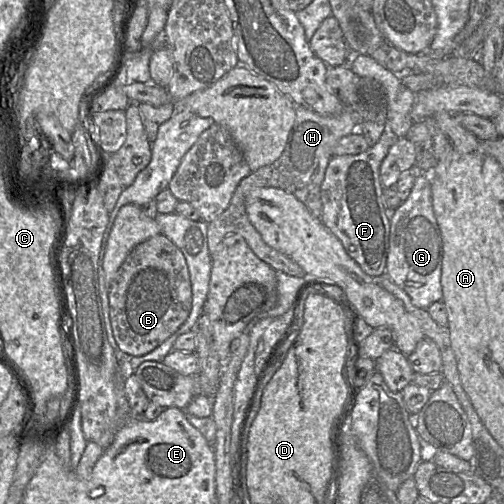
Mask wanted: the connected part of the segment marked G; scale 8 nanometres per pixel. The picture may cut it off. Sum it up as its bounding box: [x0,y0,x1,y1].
[386,173,443,309]

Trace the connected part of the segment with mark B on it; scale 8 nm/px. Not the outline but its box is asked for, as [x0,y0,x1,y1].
[109,234,191,357]

